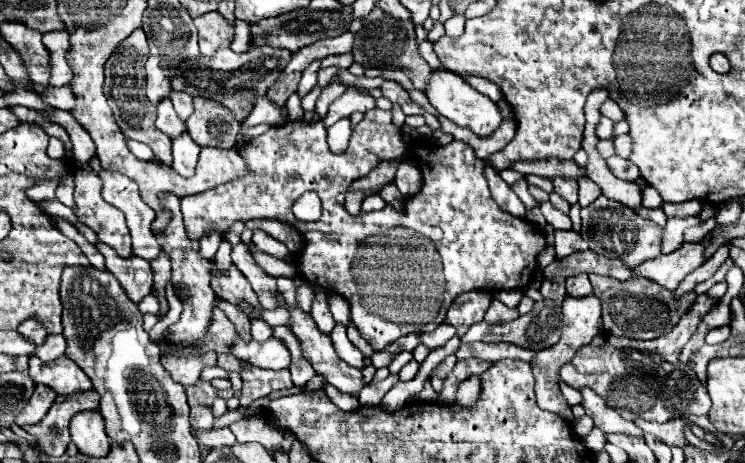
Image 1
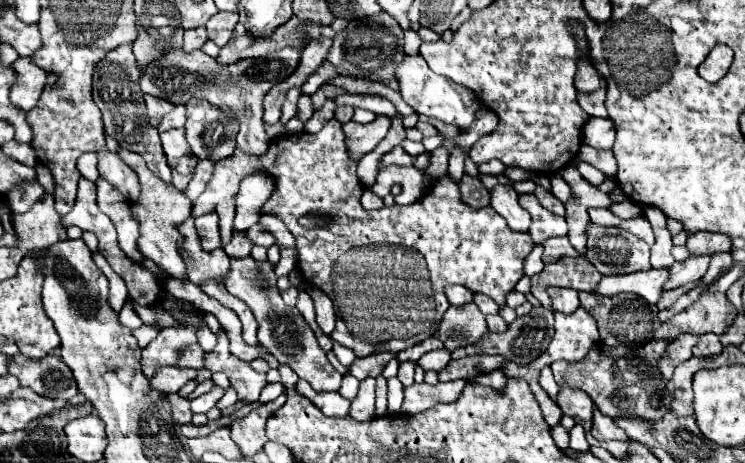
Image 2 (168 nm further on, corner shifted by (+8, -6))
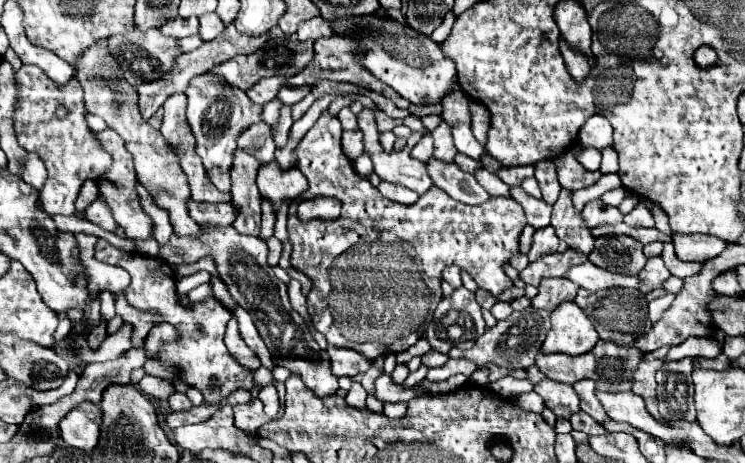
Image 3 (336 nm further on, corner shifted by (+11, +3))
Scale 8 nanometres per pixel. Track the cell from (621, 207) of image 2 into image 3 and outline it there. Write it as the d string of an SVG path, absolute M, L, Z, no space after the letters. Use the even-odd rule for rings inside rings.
M591 200L583 208L583 218L587 228L595 228L601 224L619 224L623 222L623 212L617 206L607 206L601 200Z

